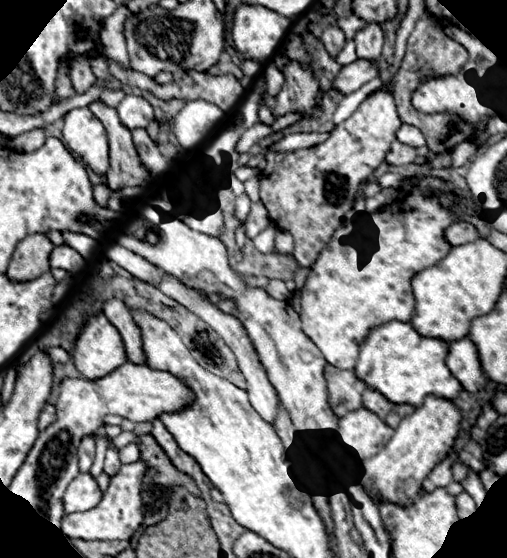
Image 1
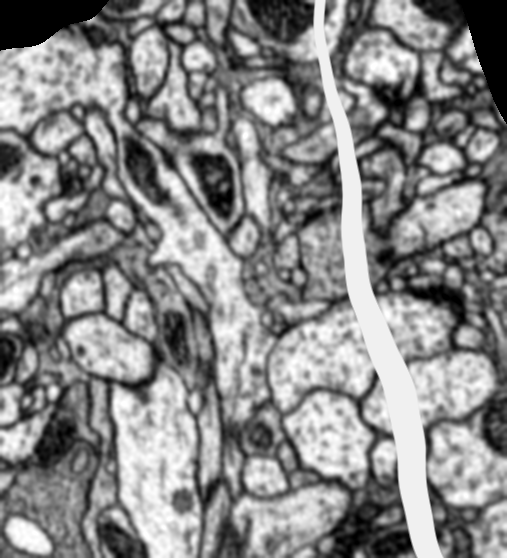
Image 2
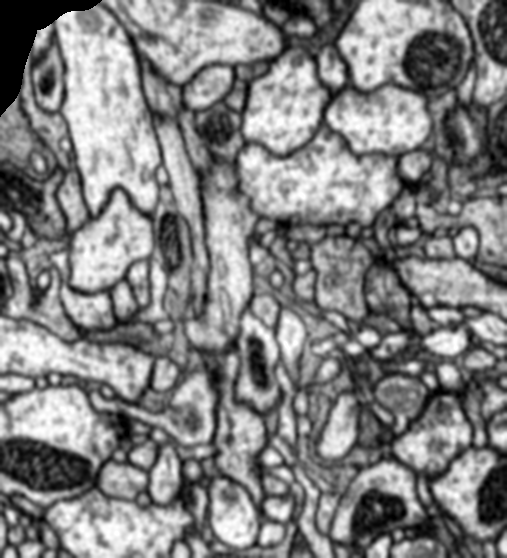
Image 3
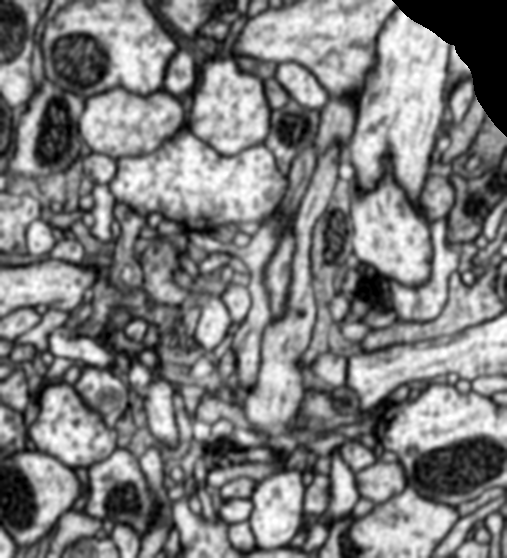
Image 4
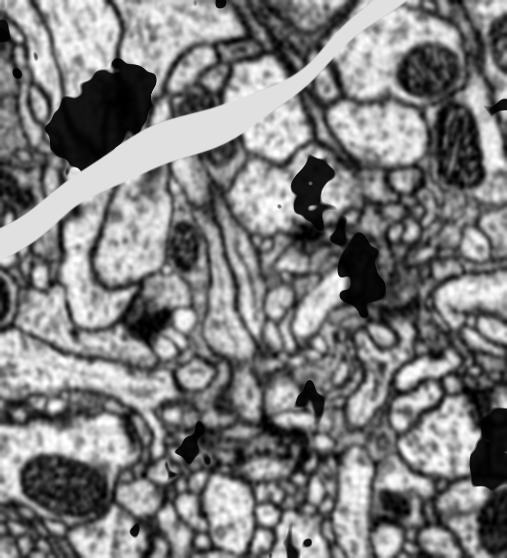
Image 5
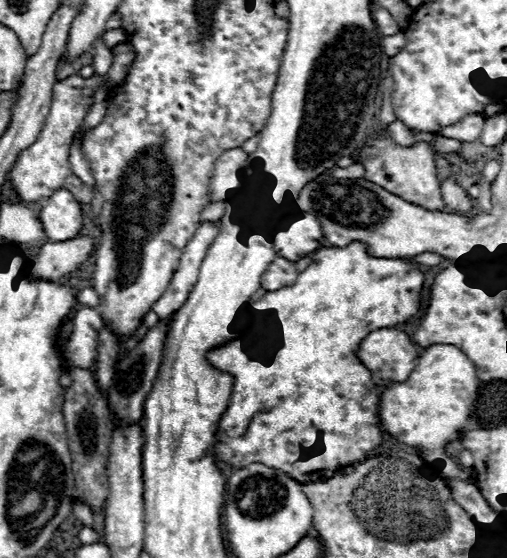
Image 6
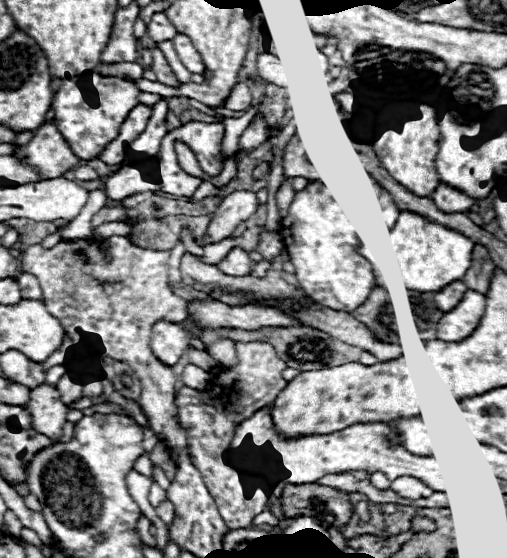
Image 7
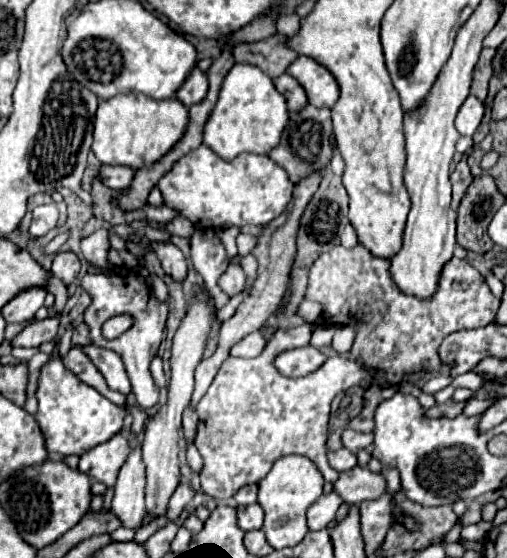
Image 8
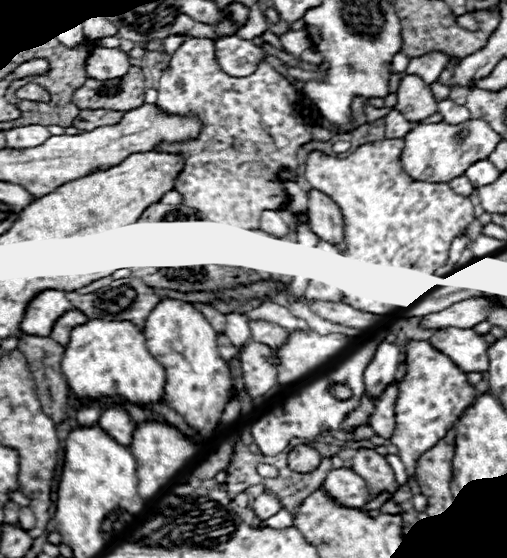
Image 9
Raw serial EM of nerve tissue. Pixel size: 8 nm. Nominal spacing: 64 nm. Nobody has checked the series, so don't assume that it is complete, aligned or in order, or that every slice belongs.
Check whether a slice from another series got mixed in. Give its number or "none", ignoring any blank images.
6

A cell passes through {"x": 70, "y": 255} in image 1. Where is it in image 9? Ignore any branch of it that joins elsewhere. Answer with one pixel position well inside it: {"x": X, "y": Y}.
{"x": 395, "y": 125}

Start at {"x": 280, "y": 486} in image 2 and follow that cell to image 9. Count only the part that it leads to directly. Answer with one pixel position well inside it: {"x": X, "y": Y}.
{"x": 49, "y": 304}

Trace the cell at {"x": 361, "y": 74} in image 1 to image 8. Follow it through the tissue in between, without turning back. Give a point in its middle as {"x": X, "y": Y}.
{"x": 112, "y": 367}

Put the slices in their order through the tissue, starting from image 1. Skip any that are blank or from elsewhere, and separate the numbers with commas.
1, 2, 3, 4, 5, 7, 8, 9

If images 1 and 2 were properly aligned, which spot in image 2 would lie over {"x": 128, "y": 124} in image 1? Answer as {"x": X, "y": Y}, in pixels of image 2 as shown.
{"x": 191, "y": 63}

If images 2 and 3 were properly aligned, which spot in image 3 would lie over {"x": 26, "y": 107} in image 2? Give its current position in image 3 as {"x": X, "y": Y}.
{"x": 95, "y": 514}

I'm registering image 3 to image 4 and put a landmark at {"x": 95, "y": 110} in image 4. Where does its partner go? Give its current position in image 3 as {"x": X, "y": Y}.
{"x": 411, "y": 110}

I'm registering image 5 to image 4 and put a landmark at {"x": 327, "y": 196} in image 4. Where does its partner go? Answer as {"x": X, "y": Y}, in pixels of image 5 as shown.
{"x": 190, "y": 213}

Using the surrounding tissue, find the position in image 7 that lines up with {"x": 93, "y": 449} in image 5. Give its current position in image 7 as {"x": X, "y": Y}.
{"x": 106, "y": 462}

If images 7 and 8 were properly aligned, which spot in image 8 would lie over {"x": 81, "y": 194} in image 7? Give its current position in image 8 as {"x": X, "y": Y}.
{"x": 154, "y": 436}

